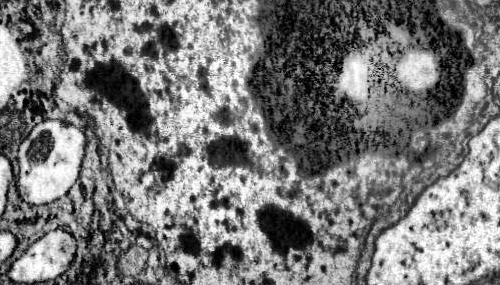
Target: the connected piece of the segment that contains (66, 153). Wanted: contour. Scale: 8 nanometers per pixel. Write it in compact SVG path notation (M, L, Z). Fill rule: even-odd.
M45 119L33 127L27 139L19 145L19 179L17 191L23 201L31 205L45 205L61 199L79 177L83 161L83 145L87 145L85 133L59 119Z

